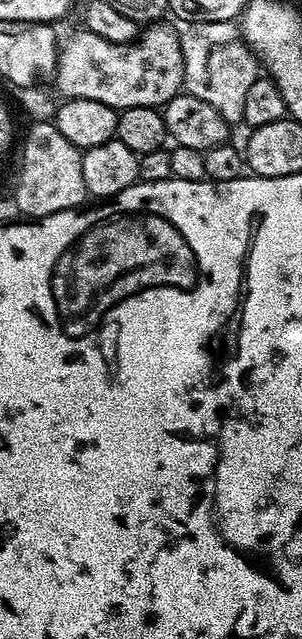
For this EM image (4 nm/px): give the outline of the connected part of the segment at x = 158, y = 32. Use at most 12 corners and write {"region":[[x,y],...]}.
{"region":[[181,33],[64,41],[62,97],[160,109],[185,82]]}

